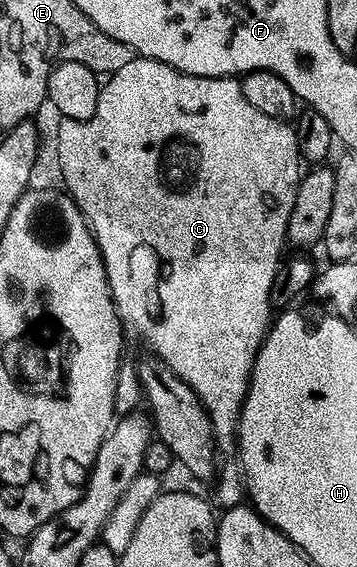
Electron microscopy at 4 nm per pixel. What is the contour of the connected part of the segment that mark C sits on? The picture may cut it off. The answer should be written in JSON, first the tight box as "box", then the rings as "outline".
{"box":[59,57,301,454],"outline":[[[137,57],[133,61],[129,61],[129,65],[125,65],[121,69],[117,69],[99,88],[99,100],[97,101],[97,109],[93,113],[93,117],[88,119],[65,119],[60,118],[59,122],[59,167],[63,170],[63,183],[68,195],[74,199],[75,204],[81,209],[81,213],[87,218],[87,223],[91,226],[91,234],[95,236],[95,244],[99,246],[99,256],[103,258],[103,268],[107,271],[107,281],[111,290],[111,299],[115,303],[115,312],[119,314],[119,318],[124,328],[136,331],[149,346],[152,347],[154,354],[164,363],[169,370],[174,372],[179,379],[185,381],[197,393],[199,400],[202,401],[203,407],[206,408],[208,419],[211,422],[212,434],[215,436],[216,444],[219,446],[220,452],[223,454],[236,452],[238,446],[238,426],[239,413],[243,407],[244,397],[247,395],[247,386],[251,380],[252,365],[255,364],[255,358],[259,352],[259,347],[263,344],[263,336],[267,334],[269,326],[269,315],[267,319],[267,310],[271,307],[273,296],[271,294],[271,286],[275,280],[275,274],[279,272],[281,260],[284,258],[283,247],[287,243],[287,226],[289,225],[289,213],[293,213],[293,201],[295,194],[299,188],[301,178],[301,170],[299,171],[299,163],[301,164],[301,156],[299,153],[299,143],[295,139],[294,126],[288,125],[286,122],[269,117],[265,113],[261,113],[257,109],[253,109],[253,105],[249,105],[249,101],[245,101],[245,97],[241,93],[241,85],[239,79],[235,77],[197,77],[196,75],[186,75],[177,69],[173,69],[169,65],[165,65],[156,59],[145,59]]]}

